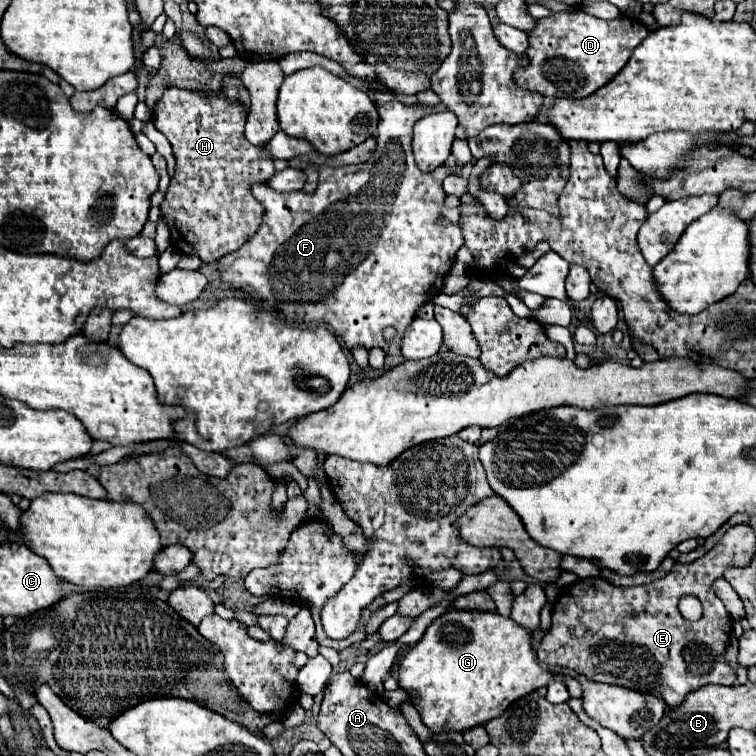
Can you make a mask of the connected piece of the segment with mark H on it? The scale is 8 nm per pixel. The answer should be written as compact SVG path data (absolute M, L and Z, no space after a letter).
M168 87L154 107L154 125L168 137L176 157L176 175L170 181L164 203L160 205L166 225L178 227L180 233L186 235L186 241L174 241L172 245L186 255L198 255L204 263L218 261L222 255L240 249L240 245L244 245L248 237L256 233L264 213L264 207L252 197L250 187L254 183L266 183L274 173L272 157L262 155L264 147L248 145L244 137L246 109L242 105L224 101L224 95L194 97L184 89Z

